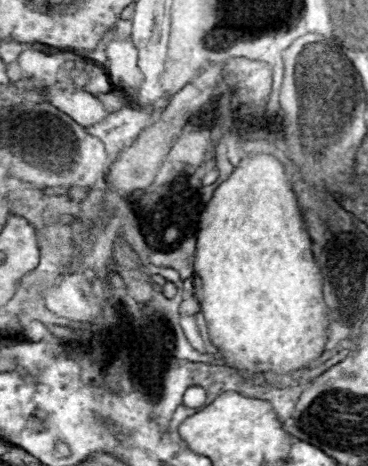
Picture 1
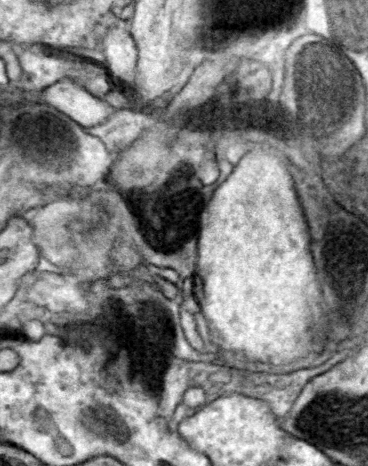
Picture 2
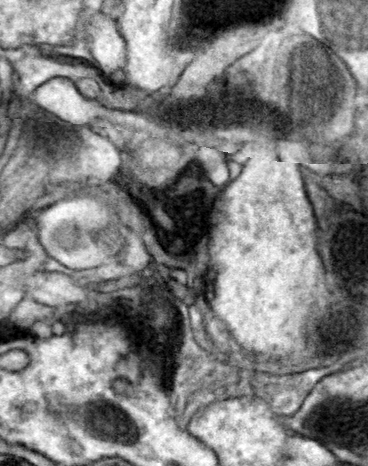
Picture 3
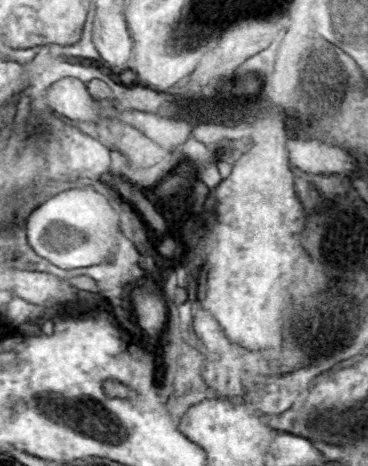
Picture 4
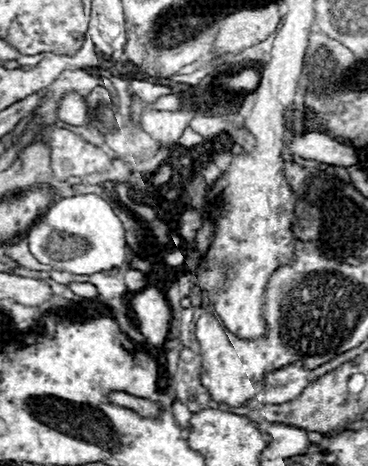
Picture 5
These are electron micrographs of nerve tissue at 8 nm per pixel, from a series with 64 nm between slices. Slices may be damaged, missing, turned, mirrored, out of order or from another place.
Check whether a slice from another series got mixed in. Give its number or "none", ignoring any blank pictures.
none

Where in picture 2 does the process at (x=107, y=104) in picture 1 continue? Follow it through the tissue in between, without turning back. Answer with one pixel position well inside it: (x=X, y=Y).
(x=117, y=100)

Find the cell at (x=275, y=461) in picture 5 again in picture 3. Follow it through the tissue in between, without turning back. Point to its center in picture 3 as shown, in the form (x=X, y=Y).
(x=305, y=457)

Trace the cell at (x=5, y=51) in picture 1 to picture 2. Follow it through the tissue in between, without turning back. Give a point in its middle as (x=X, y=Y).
(x=10, y=58)

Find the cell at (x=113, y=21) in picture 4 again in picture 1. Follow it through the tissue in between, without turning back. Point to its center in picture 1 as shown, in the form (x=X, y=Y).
(x=124, y=73)

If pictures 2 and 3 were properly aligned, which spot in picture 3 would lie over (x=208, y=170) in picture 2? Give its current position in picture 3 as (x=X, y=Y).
(x=218, y=170)

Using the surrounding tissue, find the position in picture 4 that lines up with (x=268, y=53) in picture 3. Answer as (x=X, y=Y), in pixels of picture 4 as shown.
(x=278, y=53)

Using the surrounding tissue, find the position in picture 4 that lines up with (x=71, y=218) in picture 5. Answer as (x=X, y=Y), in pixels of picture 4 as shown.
(x=68, y=211)

